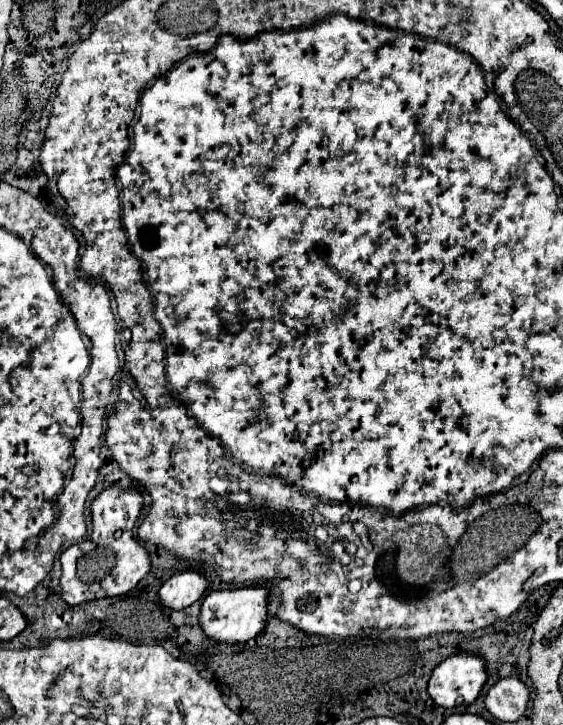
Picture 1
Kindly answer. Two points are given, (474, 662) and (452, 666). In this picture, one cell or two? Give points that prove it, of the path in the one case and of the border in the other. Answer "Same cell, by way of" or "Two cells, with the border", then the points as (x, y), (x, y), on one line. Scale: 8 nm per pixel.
Same cell, by way of (463, 667)

